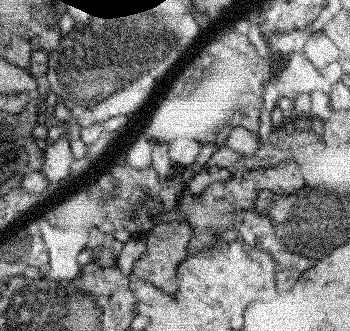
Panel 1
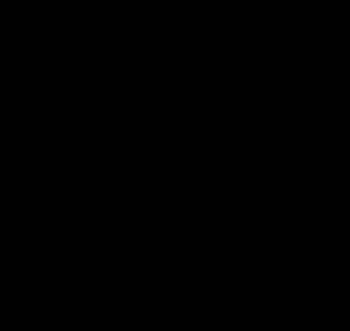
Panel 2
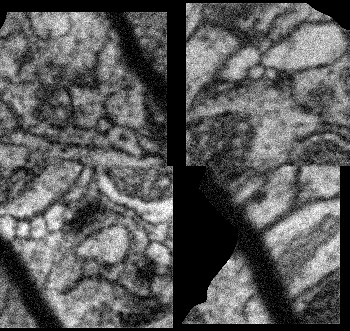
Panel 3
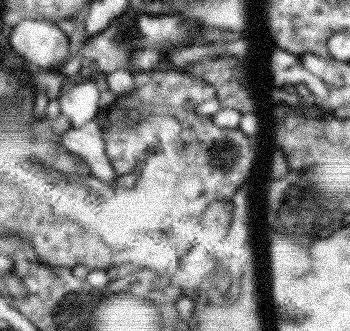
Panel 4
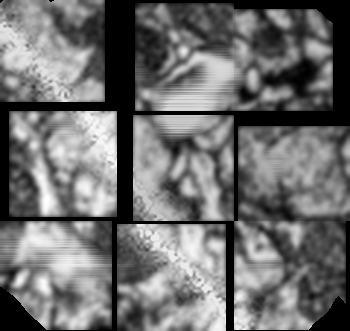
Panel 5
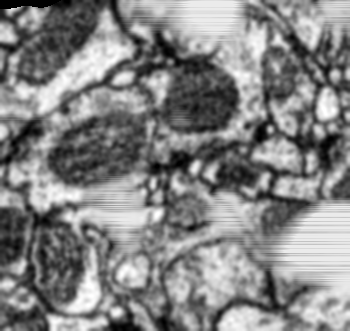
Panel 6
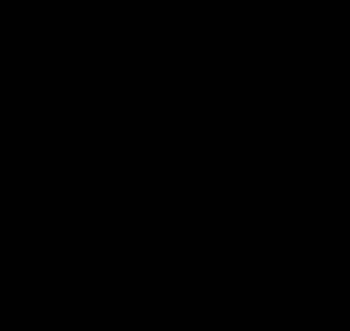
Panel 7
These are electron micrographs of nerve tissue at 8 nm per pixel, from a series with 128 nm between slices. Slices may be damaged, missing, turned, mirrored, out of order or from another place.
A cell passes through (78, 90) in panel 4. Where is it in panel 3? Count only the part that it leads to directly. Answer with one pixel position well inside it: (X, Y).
(312, 45)

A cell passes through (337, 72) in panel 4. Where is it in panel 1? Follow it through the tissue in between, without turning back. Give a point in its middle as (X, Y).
(301, 75)

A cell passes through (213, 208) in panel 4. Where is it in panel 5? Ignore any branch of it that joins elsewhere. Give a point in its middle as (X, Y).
(251, 140)

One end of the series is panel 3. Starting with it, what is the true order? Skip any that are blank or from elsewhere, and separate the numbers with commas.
3, 6, 5, 1, 4

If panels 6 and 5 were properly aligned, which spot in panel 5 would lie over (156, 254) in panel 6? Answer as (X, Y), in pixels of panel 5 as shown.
(254, 159)

